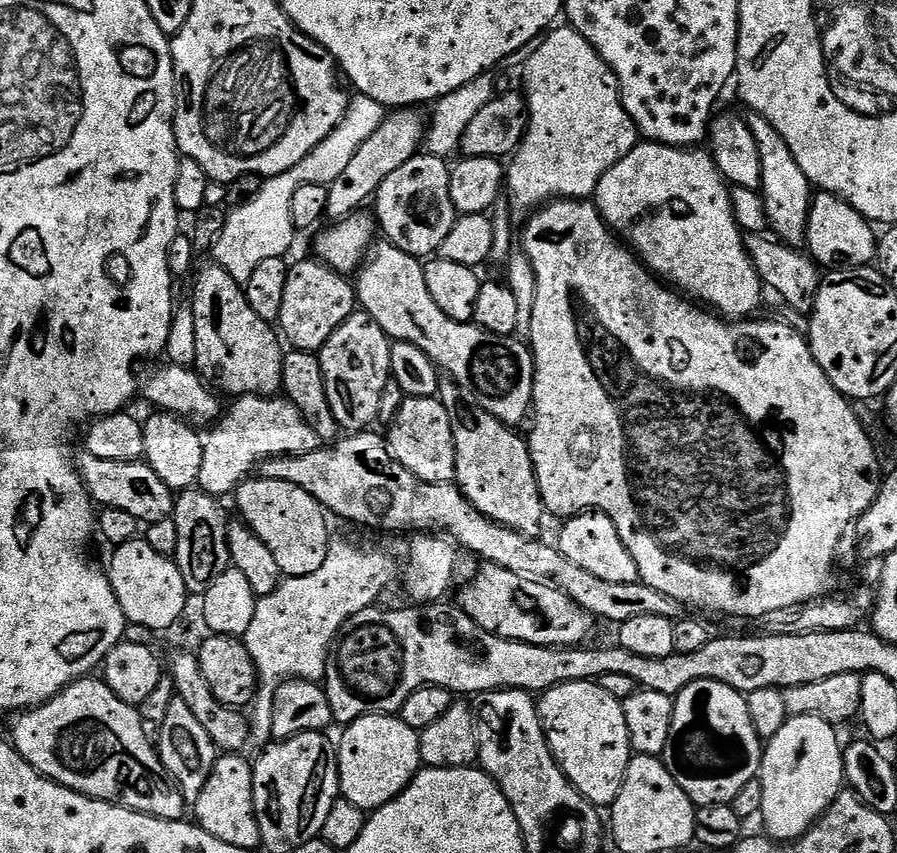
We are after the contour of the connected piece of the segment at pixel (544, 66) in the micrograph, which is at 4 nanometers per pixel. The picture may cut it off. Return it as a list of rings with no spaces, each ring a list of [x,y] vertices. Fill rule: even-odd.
[[[556,26],[546,34],[536,35],[526,46],[507,57],[505,67],[518,68],[524,65],[524,88],[522,87],[522,95],[528,101],[528,133],[524,136],[523,142],[517,146],[516,151],[510,157],[510,163],[506,168],[506,192],[510,197],[511,211],[521,218],[527,217],[529,214],[537,211],[541,206],[558,199],[566,200],[588,200],[595,197],[596,187],[601,178],[606,174],[606,170],[610,170],[622,158],[626,158],[626,154],[630,154],[630,150],[634,150],[638,143],[638,133],[635,123],[631,120],[630,114],[623,108],[622,98],[620,97],[620,83],[618,78],[612,73],[612,68],[598,54],[598,50],[594,50],[594,46],[590,42],[586,42],[586,38],[582,34],[578,34],[576,29],[571,26]]]

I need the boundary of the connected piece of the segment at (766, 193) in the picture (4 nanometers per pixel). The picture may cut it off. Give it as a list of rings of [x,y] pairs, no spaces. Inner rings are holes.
[[[752,114],[747,117],[747,122],[754,134],[754,142],[758,142],[758,158],[762,162],[762,182],[758,191],[764,202],[764,213],[767,215],[769,229],[774,230],[777,233],[774,234],[783,243],[790,246],[801,245],[807,237],[811,184],[794,161],[786,142],[782,141],[782,134],[778,134],[778,130],[774,130],[774,126],[766,122],[766,118]]]

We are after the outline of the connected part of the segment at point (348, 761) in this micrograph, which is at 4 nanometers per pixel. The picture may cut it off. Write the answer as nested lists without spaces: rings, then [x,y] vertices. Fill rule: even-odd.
[[[399,715],[363,716],[343,729],[344,737],[338,740],[338,763],[340,765],[340,794],[343,799],[354,802],[354,806],[365,810],[381,808],[383,804],[399,796],[408,783],[420,771],[420,734],[419,731],[400,720]]]

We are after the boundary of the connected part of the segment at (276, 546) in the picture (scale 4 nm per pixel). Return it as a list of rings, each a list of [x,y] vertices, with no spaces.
[[[249,478],[236,489],[234,499],[236,508],[240,511],[239,519],[258,538],[262,538],[262,542],[266,542],[270,554],[274,554],[285,577],[314,574],[314,570],[318,570],[318,566],[326,562],[330,539],[329,517],[317,500],[306,494],[306,490],[290,486],[290,482]]]

